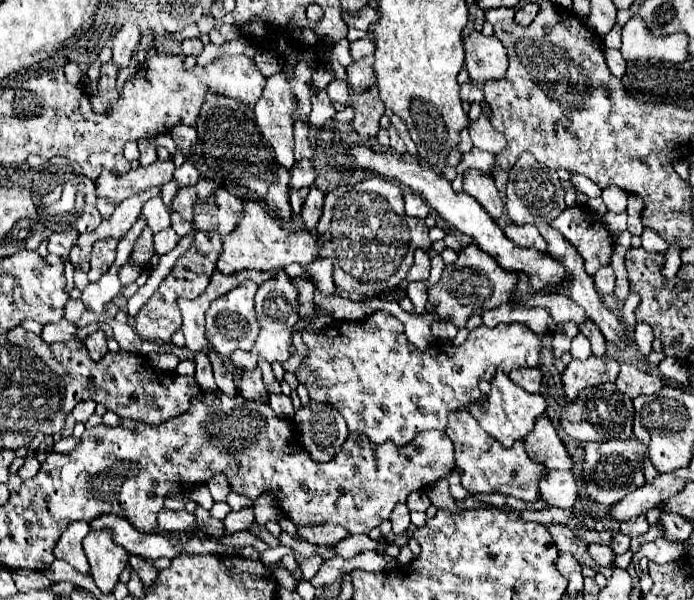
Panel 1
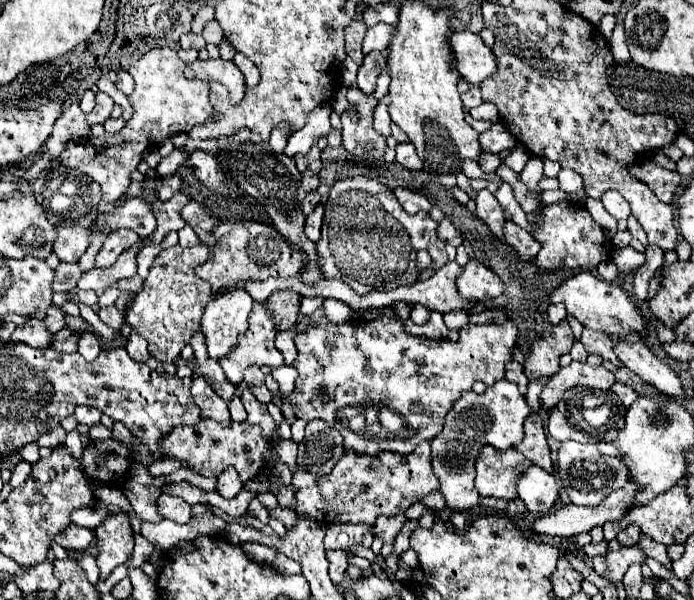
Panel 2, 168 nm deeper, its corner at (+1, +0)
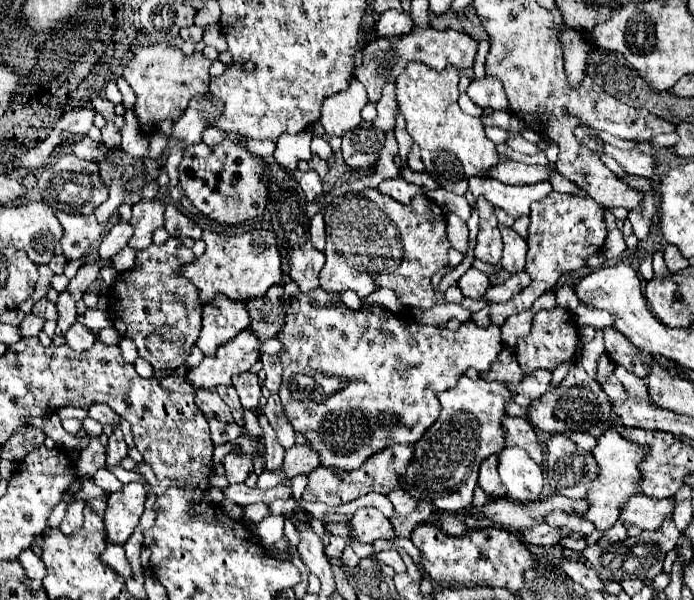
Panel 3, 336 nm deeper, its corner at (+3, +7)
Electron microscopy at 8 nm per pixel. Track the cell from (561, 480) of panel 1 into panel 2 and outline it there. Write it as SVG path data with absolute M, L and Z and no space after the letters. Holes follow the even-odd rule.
M529 466L517 480L517 494L529 512L545 514L553 510L559 498L559 484L553 474L543 468Z

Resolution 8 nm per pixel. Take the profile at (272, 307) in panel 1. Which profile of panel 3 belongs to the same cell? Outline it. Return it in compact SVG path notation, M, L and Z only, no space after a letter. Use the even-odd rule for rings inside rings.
M245 329L235 337L235 341L227 341L219 345L215 357L205 357L199 367L193 367L187 371L187 381L195 387L213 389L217 385L231 385L231 377L251 369L261 353L261 341Z

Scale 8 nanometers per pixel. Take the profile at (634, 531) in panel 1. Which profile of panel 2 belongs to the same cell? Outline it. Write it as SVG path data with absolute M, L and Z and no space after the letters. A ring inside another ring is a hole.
M631 524L631 526L627 526L625 530L619 532L617 540L619 540L621 546L633 546L633 544L639 542L639 536L641 536L641 530L635 524Z

